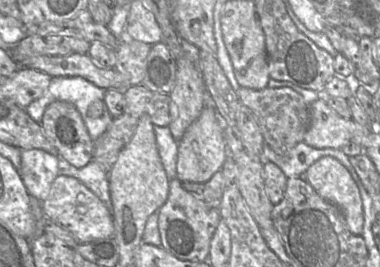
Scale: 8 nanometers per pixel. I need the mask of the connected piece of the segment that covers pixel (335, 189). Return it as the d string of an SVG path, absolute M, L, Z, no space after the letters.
M321 157L305 172L306 182L325 200L338 206L351 232L362 235L364 210L361 194L349 171L335 158Z

